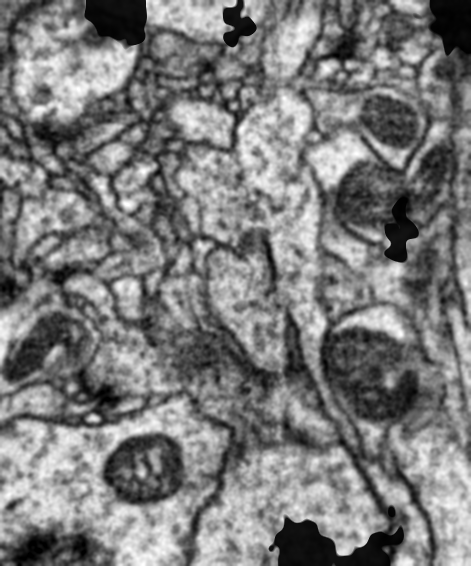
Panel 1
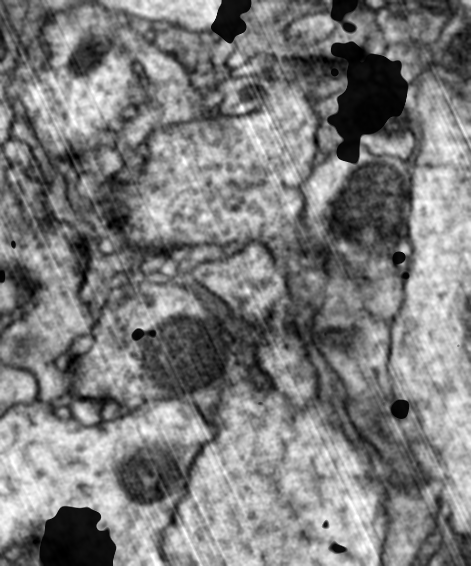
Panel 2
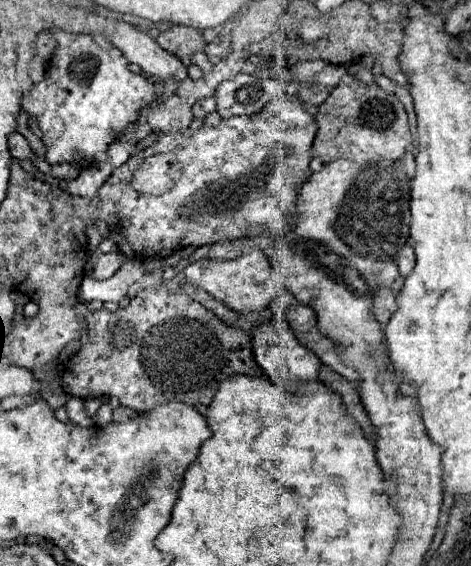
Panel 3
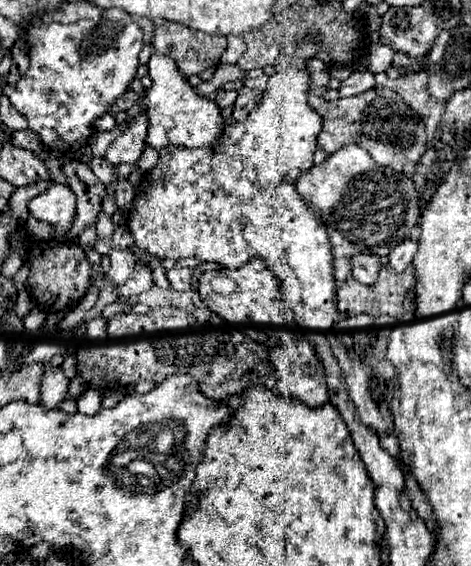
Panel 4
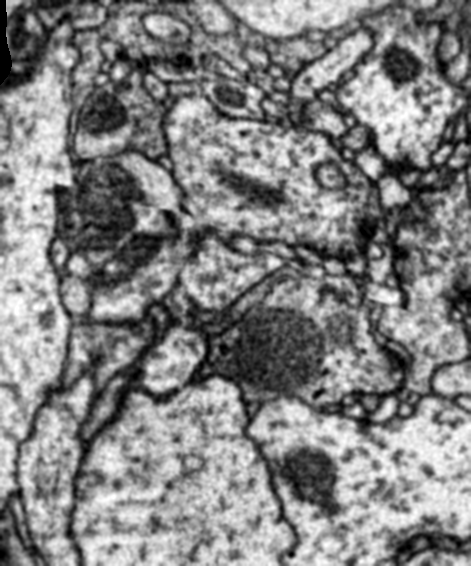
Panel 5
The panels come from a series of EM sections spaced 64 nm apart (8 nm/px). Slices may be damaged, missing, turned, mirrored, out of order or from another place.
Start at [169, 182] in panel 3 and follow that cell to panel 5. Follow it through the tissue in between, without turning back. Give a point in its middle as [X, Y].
[328, 175]

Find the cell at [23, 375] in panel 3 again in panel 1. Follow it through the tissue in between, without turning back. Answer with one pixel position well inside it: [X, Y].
[35, 401]

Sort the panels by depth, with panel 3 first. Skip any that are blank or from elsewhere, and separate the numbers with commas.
3, 5, 2, 4, 1

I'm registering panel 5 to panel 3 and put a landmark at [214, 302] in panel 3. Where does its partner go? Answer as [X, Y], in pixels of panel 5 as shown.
[250, 296]

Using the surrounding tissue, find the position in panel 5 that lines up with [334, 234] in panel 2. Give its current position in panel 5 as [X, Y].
[129, 229]

